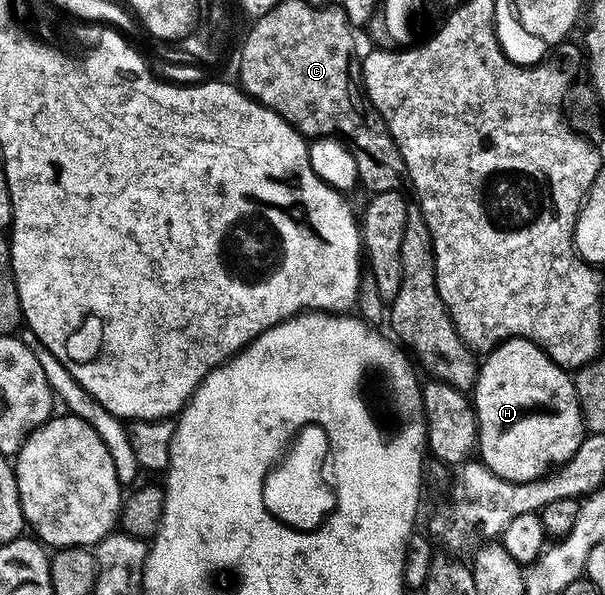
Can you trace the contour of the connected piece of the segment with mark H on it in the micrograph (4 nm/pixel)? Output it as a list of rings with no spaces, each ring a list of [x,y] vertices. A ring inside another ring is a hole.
[[[514,336],[482,357],[473,403],[479,423],[478,459],[506,480],[539,480],[573,458],[585,435],[572,373],[554,364],[531,340]]]

